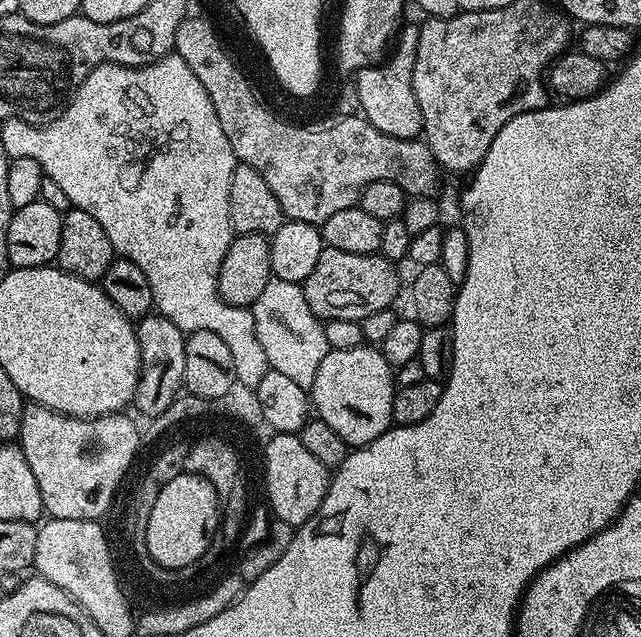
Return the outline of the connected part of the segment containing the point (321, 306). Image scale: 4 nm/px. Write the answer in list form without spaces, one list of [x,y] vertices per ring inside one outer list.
[[[325,247],[318,254],[318,262],[302,285],[309,310],[321,321],[358,320],[363,322],[370,314],[395,305],[400,292],[397,265],[379,254],[349,254],[346,250]]]

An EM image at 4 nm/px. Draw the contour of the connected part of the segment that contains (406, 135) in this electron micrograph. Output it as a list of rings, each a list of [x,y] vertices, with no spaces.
[[[415,23],[407,24],[399,29],[398,39],[387,59],[373,67],[361,68],[355,74],[354,81],[360,99],[360,112],[365,120],[370,121],[378,130],[382,130],[382,134],[390,134],[390,138],[414,140],[424,130],[422,110],[418,106],[412,81],[420,29]]]

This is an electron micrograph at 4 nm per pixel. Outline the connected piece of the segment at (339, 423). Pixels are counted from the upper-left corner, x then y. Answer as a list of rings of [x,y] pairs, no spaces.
[[[361,346],[354,350],[331,350],[322,359],[317,377],[310,389],[310,404],[319,420],[330,426],[339,438],[352,448],[374,442],[382,433],[393,427],[392,403],[397,385],[394,383],[394,369],[376,346]]]

